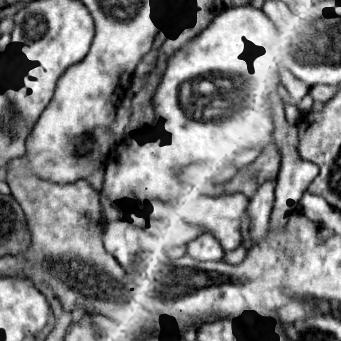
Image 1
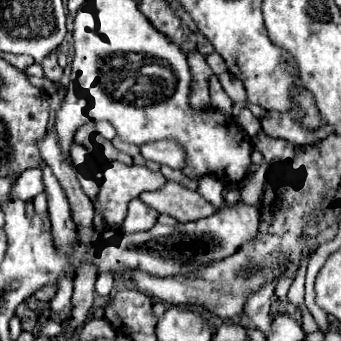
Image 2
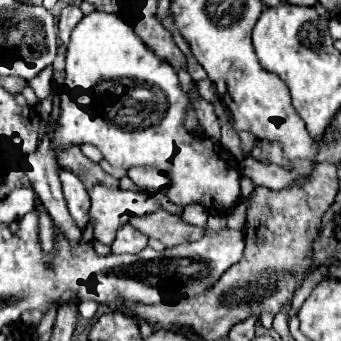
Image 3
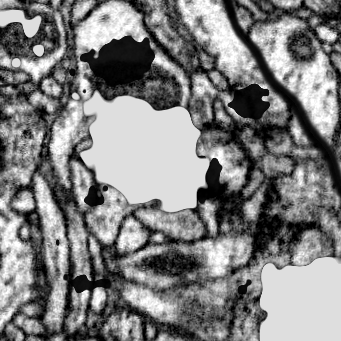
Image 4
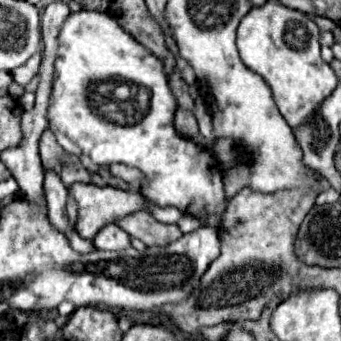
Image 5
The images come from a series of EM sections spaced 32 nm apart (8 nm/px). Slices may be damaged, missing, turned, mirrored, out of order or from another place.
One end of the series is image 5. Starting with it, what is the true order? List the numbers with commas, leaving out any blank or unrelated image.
5, 1, 3, 2, 4

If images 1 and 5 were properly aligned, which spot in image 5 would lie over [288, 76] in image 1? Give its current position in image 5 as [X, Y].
[32, 63]

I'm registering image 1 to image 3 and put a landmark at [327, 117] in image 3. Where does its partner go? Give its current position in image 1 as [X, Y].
[17, 109]

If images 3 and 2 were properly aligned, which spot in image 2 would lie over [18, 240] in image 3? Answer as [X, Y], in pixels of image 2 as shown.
[31, 219]

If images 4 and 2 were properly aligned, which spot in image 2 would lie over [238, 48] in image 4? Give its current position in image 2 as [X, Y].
[236, 30]

